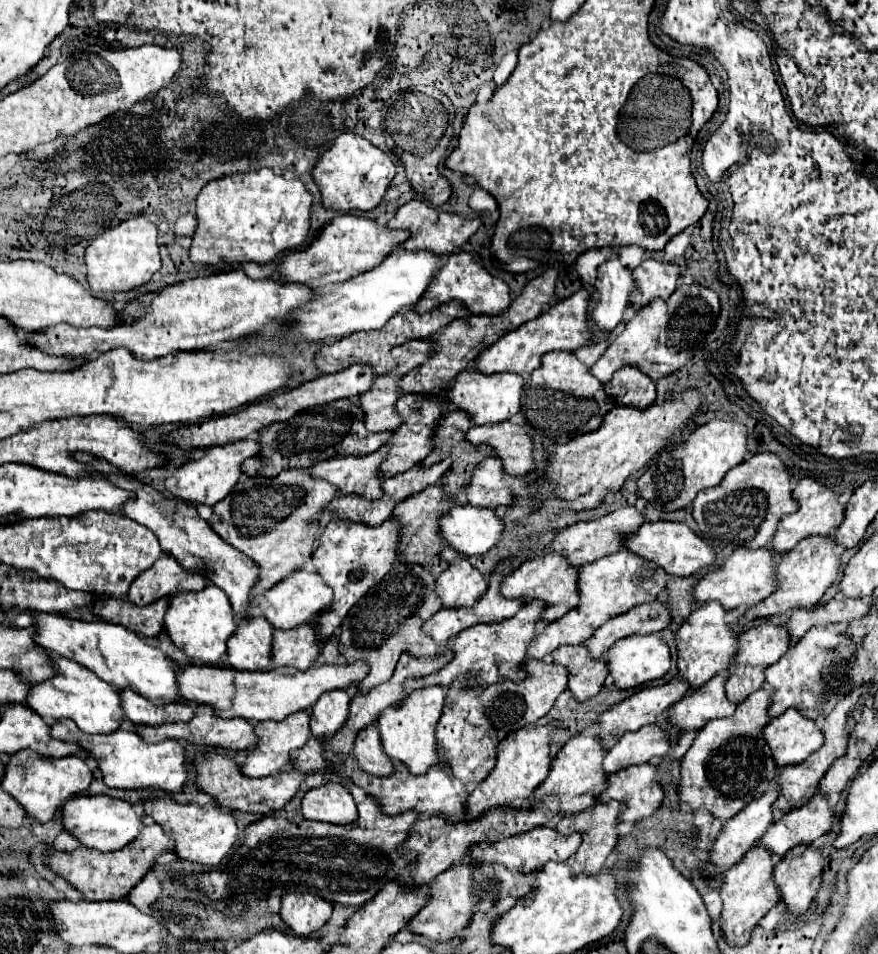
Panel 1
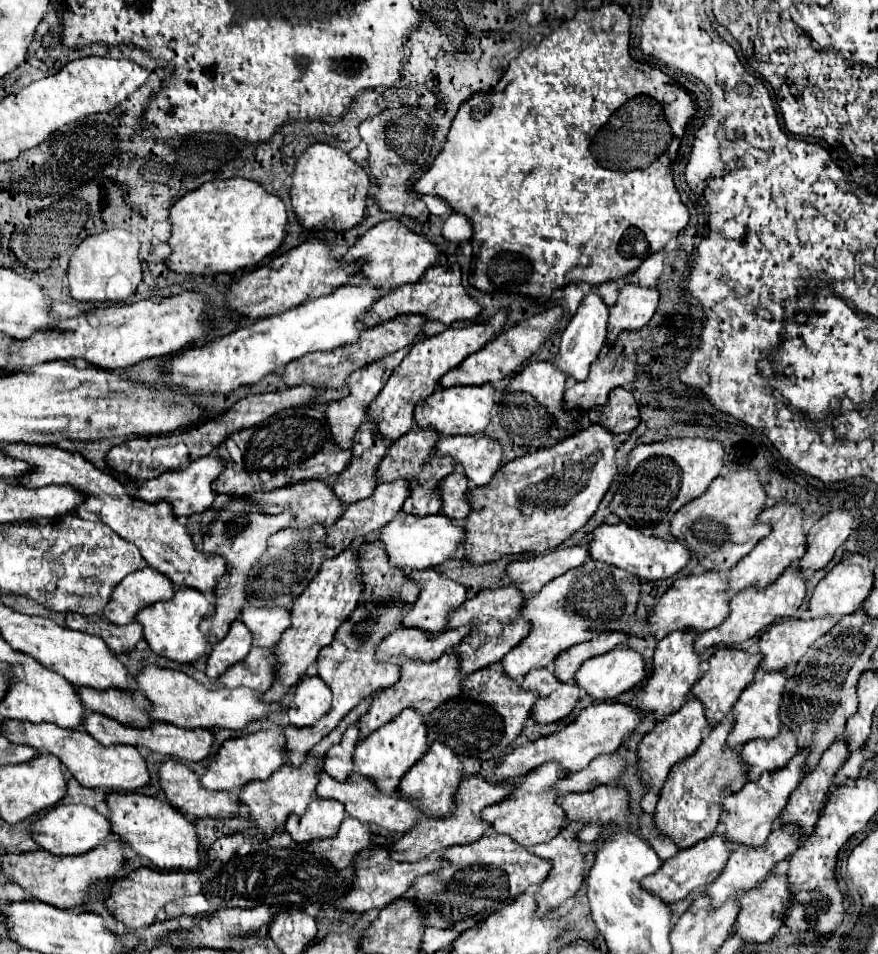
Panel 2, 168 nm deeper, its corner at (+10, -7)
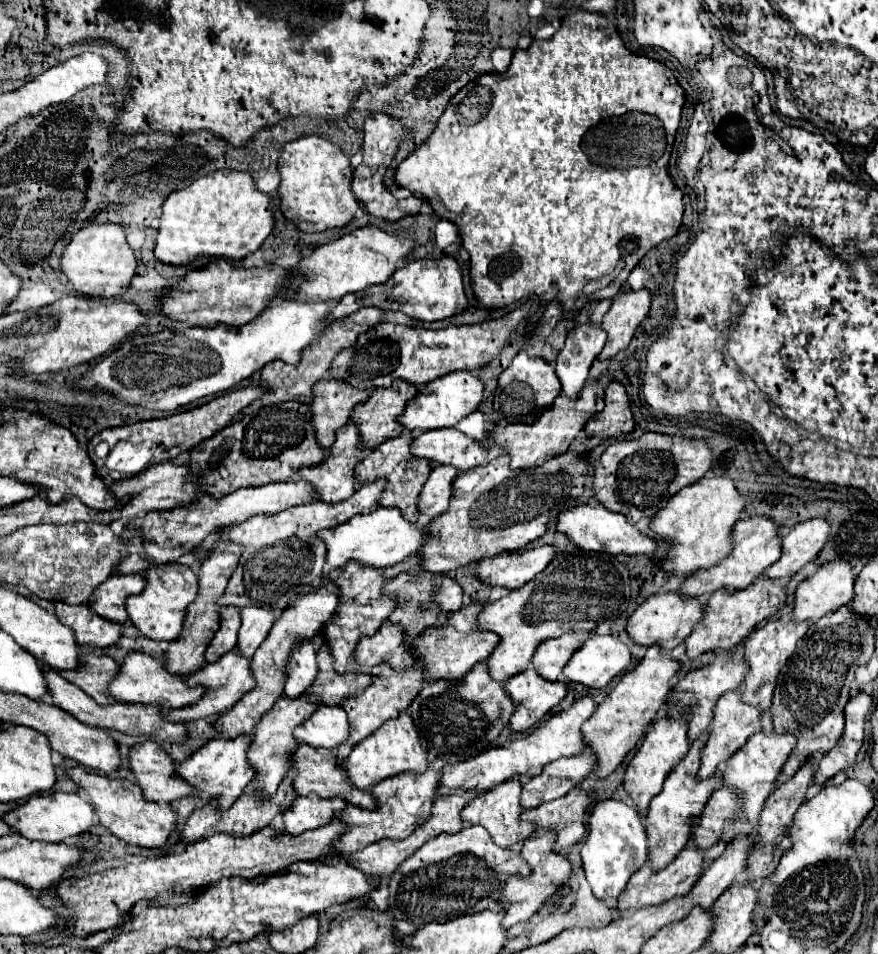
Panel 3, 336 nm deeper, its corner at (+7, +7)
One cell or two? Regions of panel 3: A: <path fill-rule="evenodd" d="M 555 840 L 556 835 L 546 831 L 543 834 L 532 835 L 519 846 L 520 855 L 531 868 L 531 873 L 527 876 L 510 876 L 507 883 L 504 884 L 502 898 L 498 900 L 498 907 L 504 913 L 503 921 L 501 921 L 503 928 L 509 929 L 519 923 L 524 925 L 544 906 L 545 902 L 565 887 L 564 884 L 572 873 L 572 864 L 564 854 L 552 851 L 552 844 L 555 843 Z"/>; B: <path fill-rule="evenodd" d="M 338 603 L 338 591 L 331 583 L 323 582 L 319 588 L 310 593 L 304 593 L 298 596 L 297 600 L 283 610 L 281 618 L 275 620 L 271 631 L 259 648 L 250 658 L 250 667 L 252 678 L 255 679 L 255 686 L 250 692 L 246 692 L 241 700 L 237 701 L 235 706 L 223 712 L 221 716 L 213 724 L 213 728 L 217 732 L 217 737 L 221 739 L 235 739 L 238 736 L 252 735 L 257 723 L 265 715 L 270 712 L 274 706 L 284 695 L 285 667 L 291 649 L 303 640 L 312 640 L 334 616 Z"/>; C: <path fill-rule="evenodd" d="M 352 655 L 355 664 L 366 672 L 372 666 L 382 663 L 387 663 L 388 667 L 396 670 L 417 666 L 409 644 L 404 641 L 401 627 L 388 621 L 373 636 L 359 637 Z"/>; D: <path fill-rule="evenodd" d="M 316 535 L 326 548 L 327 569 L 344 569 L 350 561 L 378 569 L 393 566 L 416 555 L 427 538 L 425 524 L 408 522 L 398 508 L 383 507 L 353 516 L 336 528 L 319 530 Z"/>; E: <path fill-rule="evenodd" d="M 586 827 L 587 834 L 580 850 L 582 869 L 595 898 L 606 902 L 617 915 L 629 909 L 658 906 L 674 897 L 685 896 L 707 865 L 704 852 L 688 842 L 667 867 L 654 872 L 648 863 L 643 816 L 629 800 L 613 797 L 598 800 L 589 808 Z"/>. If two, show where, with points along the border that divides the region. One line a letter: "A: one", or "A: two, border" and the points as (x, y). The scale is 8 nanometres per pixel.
A: one
B: one
C: one
D: one
E: two, border (647, 863), (641, 866), (626, 881), (622, 892), (617, 897), (613, 910)

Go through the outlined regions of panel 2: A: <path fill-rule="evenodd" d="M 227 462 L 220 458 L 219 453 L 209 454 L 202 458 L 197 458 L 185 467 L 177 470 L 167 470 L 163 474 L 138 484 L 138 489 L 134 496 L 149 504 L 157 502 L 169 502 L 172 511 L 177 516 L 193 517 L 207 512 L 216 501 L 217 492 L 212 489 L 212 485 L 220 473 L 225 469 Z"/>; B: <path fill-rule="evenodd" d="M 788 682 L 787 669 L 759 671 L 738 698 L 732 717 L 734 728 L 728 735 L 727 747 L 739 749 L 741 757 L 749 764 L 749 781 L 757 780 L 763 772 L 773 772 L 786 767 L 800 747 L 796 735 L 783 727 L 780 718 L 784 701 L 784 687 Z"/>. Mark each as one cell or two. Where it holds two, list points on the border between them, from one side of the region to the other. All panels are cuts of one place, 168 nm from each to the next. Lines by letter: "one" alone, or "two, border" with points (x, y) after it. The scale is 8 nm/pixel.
A: one
B: two, border (784, 728), (768, 738), (750, 739), (740, 749)

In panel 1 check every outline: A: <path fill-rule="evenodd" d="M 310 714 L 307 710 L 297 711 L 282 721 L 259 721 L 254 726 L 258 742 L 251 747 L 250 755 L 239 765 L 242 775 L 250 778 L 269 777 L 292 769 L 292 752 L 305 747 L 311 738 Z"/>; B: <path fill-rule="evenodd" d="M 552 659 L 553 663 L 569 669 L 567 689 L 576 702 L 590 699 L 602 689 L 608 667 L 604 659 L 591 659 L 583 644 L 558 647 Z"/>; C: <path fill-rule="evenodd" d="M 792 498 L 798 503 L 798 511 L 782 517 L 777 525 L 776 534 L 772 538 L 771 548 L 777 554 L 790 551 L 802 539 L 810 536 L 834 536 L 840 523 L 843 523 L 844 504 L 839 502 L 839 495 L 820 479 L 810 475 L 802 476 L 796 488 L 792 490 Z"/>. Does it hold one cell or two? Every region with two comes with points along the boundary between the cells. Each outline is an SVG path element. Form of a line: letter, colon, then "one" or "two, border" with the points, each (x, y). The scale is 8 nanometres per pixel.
A: one
B: one
C: one

